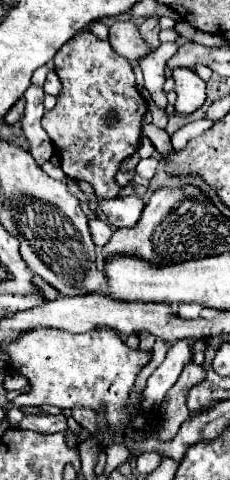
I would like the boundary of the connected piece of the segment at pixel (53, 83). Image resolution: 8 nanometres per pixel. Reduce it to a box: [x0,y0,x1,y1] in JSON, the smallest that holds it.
[44,70,62,96]

